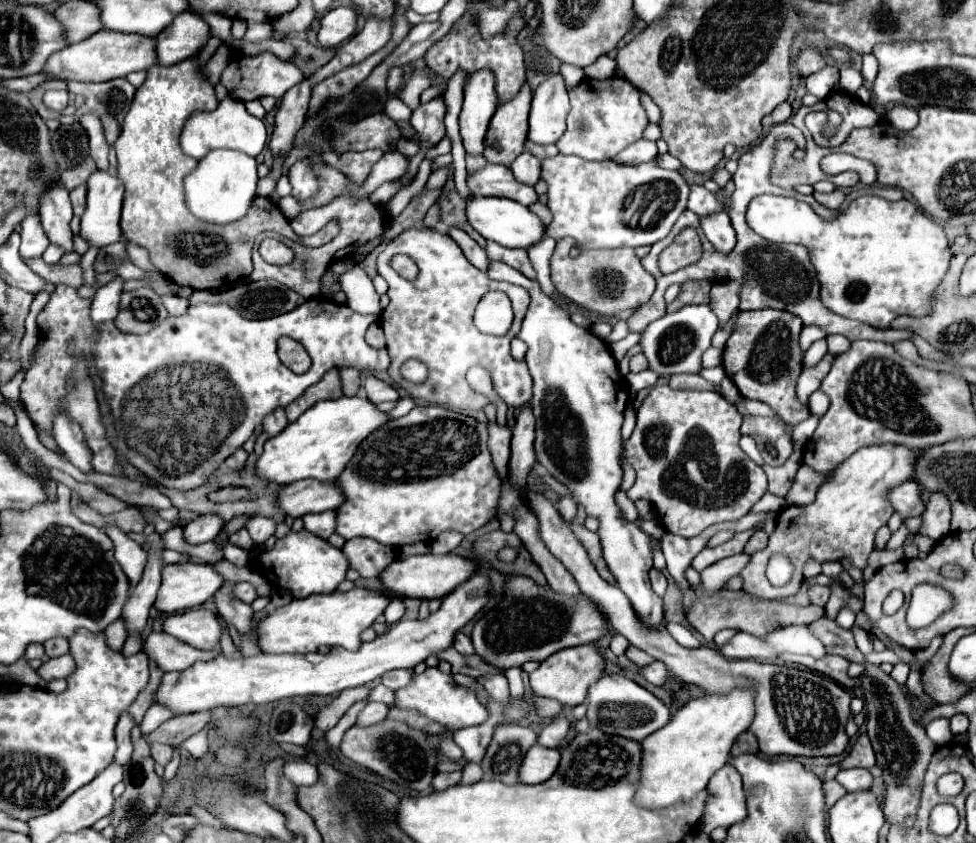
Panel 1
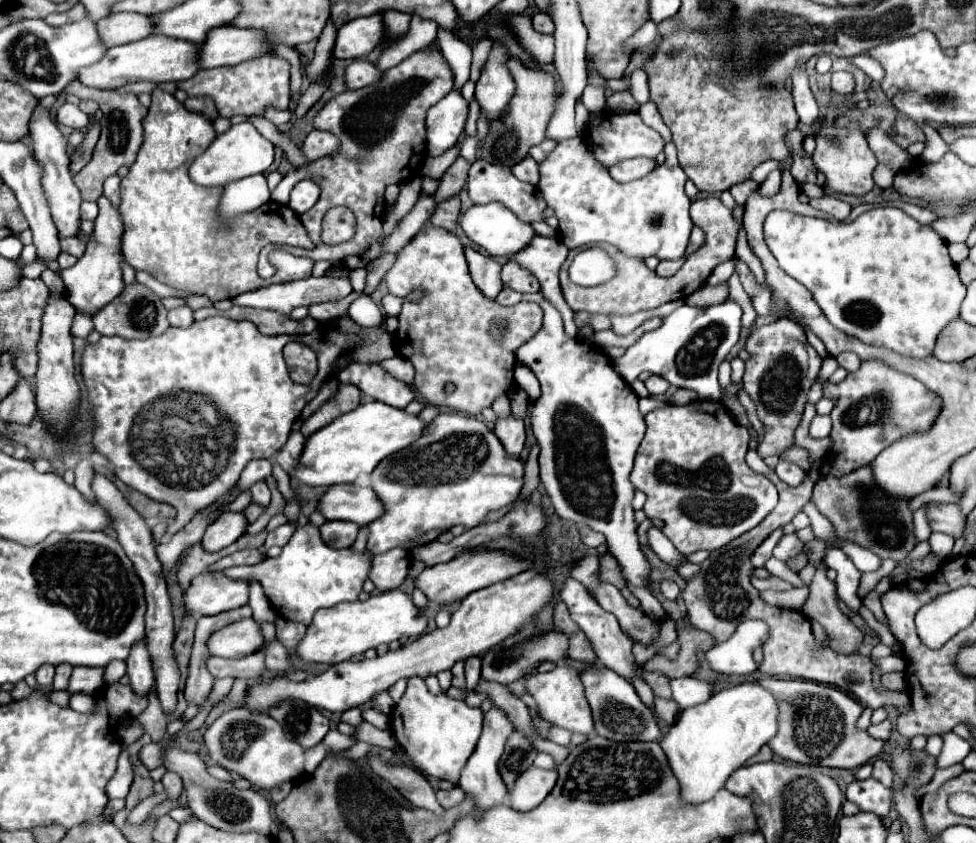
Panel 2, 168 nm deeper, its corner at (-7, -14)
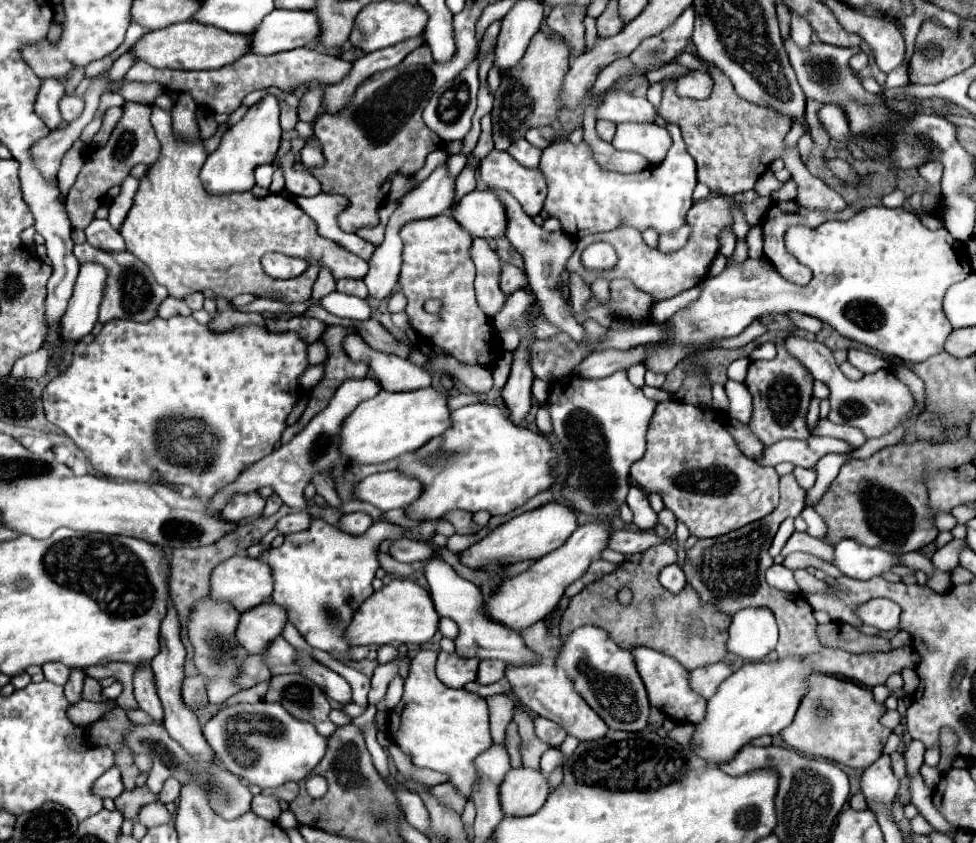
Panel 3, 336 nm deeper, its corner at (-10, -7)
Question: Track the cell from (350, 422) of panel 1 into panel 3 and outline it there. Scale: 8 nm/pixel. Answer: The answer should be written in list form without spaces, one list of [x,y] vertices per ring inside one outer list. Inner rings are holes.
[[[434,388],[402,394],[380,390],[374,398],[360,402],[358,408],[344,418],[340,428],[340,454],[350,464],[380,464],[394,460],[420,448],[420,444],[426,444],[432,436],[440,436],[450,424],[448,414],[446,396]]]

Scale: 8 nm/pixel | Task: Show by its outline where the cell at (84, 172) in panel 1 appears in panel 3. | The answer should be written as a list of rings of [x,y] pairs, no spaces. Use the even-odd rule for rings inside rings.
[[[124,102],[122,106],[124,114],[116,124],[114,132],[110,134],[108,142],[104,144],[104,148],[92,150],[90,156],[86,156],[84,166],[66,198],[66,212],[72,222],[72,228],[86,228],[94,220],[94,212],[100,206],[108,188],[122,184],[122,180],[128,176],[134,164],[152,164],[156,160],[160,152],[160,142],[150,124],[150,108],[152,108],[150,104]]]

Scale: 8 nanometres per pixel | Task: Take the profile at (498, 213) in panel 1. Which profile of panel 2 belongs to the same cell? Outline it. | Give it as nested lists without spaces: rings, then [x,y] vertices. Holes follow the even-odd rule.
[[[487,203],[487,205],[473,205],[469,207],[461,217],[459,217],[459,225],[465,231],[465,235],[477,243],[479,247],[483,247],[489,255],[493,257],[513,257],[513,253],[521,251],[535,235],[535,231],[531,229],[529,223],[523,223],[517,219],[517,215],[513,215],[513,211],[509,211],[503,203]]]

